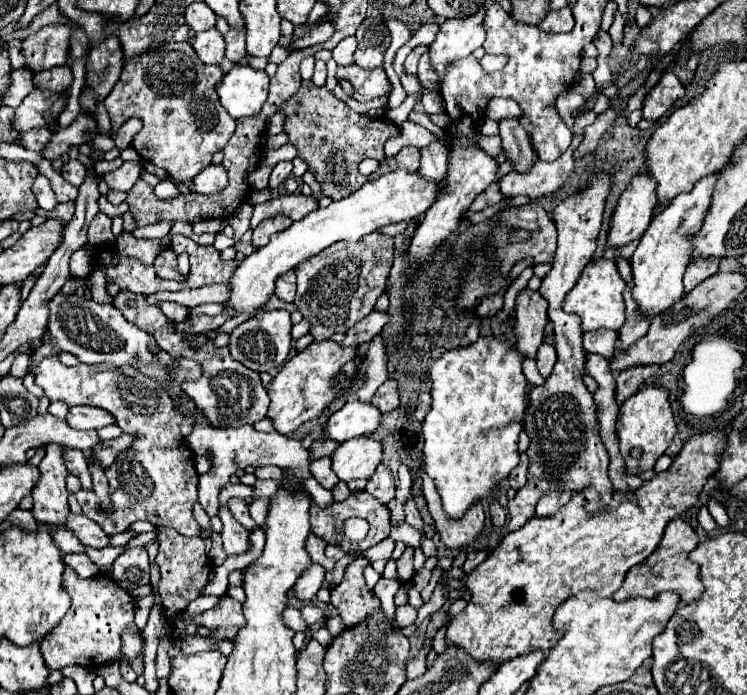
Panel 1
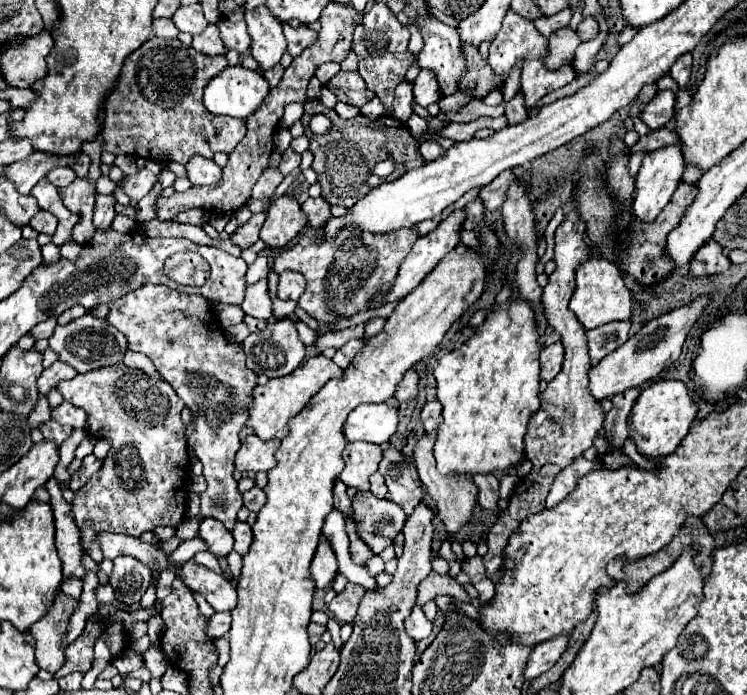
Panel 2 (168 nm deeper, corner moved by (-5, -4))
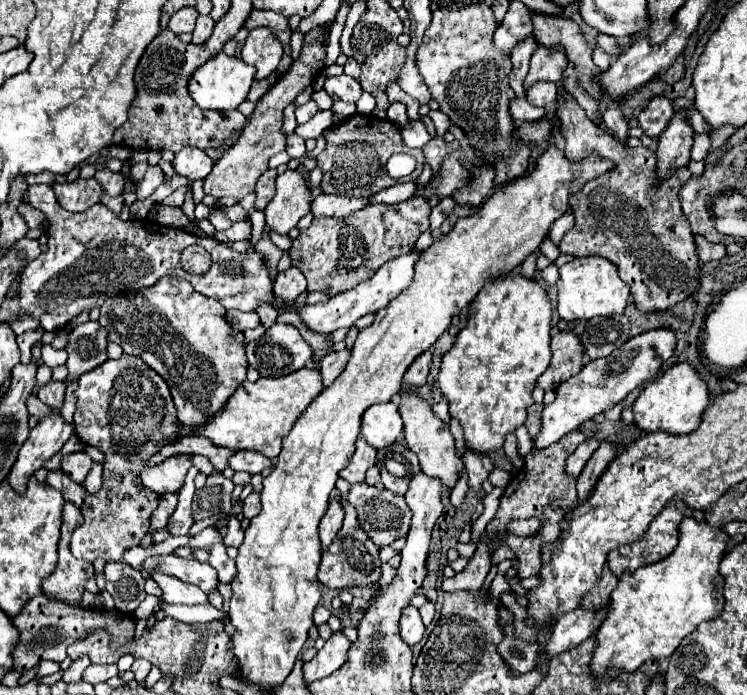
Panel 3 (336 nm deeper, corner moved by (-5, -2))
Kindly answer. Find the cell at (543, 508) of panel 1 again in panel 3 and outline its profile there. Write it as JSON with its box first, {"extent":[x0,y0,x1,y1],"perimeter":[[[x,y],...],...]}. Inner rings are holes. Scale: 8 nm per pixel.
{"extent":[566,438,598,478],"perimeter":[[[590,438],[590,440],[582,442],[582,444],[568,456],[568,460],[566,460],[566,472],[568,472],[568,476],[572,476],[572,478],[580,476],[582,468],[586,466],[588,458],[594,454],[596,448],[598,448],[598,440],[592,440],[592,438]]]}

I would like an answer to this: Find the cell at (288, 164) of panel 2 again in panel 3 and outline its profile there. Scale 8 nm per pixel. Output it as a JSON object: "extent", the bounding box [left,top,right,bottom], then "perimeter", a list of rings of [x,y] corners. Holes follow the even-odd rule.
{"extent":[286,134,306,160],"perimeter":[[[290,134],[286,138],[286,152],[290,158],[296,158],[300,160],[304,154],[306,154],[306,148],[304,148],[304,140],[298,136],[298,134]]]}

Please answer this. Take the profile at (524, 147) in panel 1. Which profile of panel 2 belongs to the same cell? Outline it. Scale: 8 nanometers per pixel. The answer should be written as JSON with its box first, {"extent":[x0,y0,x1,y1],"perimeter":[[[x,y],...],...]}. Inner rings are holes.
{"extent":[506,92,528,124],"perimeter":[[[518,92],[518,94],[506,104],[506,118],[508,118],[510,124],[518,124],[518,122],[524,122],[524,120],[528,118],[522,92]]]}

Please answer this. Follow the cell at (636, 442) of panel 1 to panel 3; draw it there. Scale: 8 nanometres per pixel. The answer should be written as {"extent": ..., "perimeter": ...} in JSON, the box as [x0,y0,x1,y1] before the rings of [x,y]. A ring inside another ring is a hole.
{"extent":[632,364,710,434],"perimeter":[[[674,364],[672,368],[668,368],[666,372],[662,372],[656,380],[648,382],[646,388],[640,392],[640,396],[636,398],[632,410],[634,410],[634,424],[650,434],[656,430],[664,430],[668,434],[690,434],[692,430],[698,428],[700,424],[700,416],[704,412],[704,408],[708,406],[710,396],[708,396],[708,388],[706,382],[698,376],[698,372],[694,370],[694,366],[690,364]]]}

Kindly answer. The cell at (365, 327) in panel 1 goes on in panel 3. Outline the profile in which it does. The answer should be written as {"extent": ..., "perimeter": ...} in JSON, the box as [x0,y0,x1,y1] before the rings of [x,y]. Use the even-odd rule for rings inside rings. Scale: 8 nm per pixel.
{"extent":[320,348,350,386],"perimeter":[[[344,348],[344,350],[340,350],[340,352],[330,350],[330,352],[320,360],[320,374],[322,374],[324,386],[332,384],[334,378],[338,378],[338,376],[342,374],[342,370],[346,368],[348,358],[350,358],[350,350]]]}

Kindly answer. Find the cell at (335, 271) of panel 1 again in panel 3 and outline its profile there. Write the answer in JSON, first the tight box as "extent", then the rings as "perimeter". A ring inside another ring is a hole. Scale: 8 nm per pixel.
{"extent":[288,198,430,296],"perimeter":[[[410,198],[398,204],[374,204],[366,206],[360,212],[352,212],[352,216],[346,216],[344,220],[338,218],[314,218],[312,224],[300,232],[296,240],[292,240],[292,246],[288,250],[292,258],[292,266],[300,268],[302,274],[308,280],[308,290],[318,290],[328,296],[336,296],[340,292],[352,290],[364,280],[370,280],[374,272],[388,260],[406,254],[414,248],[418,236],[430,226],[428,216],[430,216],[430,204],[424,198]]]}

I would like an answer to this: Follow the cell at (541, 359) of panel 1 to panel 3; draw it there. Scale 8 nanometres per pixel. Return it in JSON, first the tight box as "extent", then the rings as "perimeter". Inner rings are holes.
{"extent":[538,330,584,390],"perimeter":[[[570,330],[552,336],[552,362],[548,370],[538,378],[538,386],[544,390],[556,390],[564,380],[580,372],[584,348],[578,336]]]}

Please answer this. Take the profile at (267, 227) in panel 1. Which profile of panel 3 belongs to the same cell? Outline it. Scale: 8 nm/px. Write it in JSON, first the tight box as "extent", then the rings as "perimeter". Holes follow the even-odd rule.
{"extent":[266,170,310,234],"perimeter":[[[286,170],[276,178],[276,196],[266,206],[266,226],[276,234],[288,234],[310,212],[310,192],[298,170]]]}

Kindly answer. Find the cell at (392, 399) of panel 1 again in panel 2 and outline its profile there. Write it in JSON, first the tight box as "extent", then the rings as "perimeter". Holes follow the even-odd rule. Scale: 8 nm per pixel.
{"extent":[394,370,418,402],"perimeter":[[[408,370],[408,374],[404,374],[400,386],[396,388],[396,394],[394,394],[394,400],[398,402],[408,402],[408,400],[414,400],[418,394],[418,374],[416,370]]]}

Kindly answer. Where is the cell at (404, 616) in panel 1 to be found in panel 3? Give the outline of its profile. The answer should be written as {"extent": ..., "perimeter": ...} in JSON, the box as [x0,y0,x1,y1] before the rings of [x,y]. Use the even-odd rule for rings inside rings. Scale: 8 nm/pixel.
{"extent":[400,606,424,646],"perimeter":[[[408,606],[404,612],[402,612],[402,618],[400,618],[400,636],[404,642],[408,642],[410,646],[418,644],[424,636],[424,624],[422,624],[422,618],[420,618],[420,612],[418,608],[414,606]]]}

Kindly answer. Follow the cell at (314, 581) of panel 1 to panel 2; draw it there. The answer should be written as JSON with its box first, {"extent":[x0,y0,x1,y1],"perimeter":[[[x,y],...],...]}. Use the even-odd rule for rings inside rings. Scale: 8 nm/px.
{"extent":[310,538,338,588],"perimeter":[[[324,538],[324,540],[320,540],[320,544],[316,548],[316,554],[314,554],[314,560],[312,560],[312,568],[310,568],[312,578],[316,582],[316,588],[326,588],[334,580],[336,570],[338,570],[336,554],[332,552],[330,542]]]}

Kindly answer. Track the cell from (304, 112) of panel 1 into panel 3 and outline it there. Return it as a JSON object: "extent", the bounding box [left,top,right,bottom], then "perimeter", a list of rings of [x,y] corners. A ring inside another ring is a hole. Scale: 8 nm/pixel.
{"extent":[316,114,424,198],"perimeter":[[[354,114],[350,118],[346,118],[340,124],[332,124],[330,128],[326,128],[322,132],[322,136],[326,138],[326,148],[322,154],[318,154],[316,162],[318,168],[324,172],[322,178],[322,192],[326,194],[340,194],[340,196],[348,196],[348,198],[368,198],[388,186],[400,184],[400,182],[408,182],[408,180],[416,180],[418,174],[422,172],[422,164],[424,158],[418,150],[412,150],[404,144],[404,140],[400,140],[400,128],[390,122],[390,120],[382,120],[374,114],[362,116],[362,114]],[[396,152],[404,152],[404,154],[412,154],[416,156],[416,170],[410,176],[404,178],[392,178],[386,172],[386,162],[392,154]]]}

